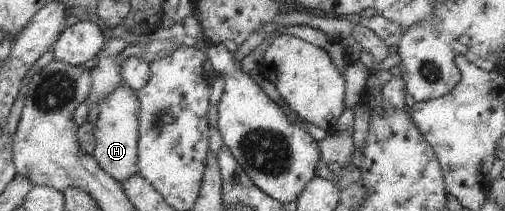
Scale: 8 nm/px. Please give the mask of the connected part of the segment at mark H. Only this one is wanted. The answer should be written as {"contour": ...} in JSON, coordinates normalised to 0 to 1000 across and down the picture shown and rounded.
{"contour":[[[242,393],[218,455],[198,483],[192,569],[186,578],[190,659],[184,744],[198,796],[232,853],[240,882],[246,858],[275,825],[271,692],[275,659],[277,479],[267,427]]]}

